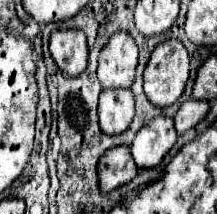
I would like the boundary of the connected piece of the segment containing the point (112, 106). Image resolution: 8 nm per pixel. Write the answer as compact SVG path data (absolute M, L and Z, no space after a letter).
M102 90L98 118L100 130L106 136L120 136L126 132L134 118L132 90Z

